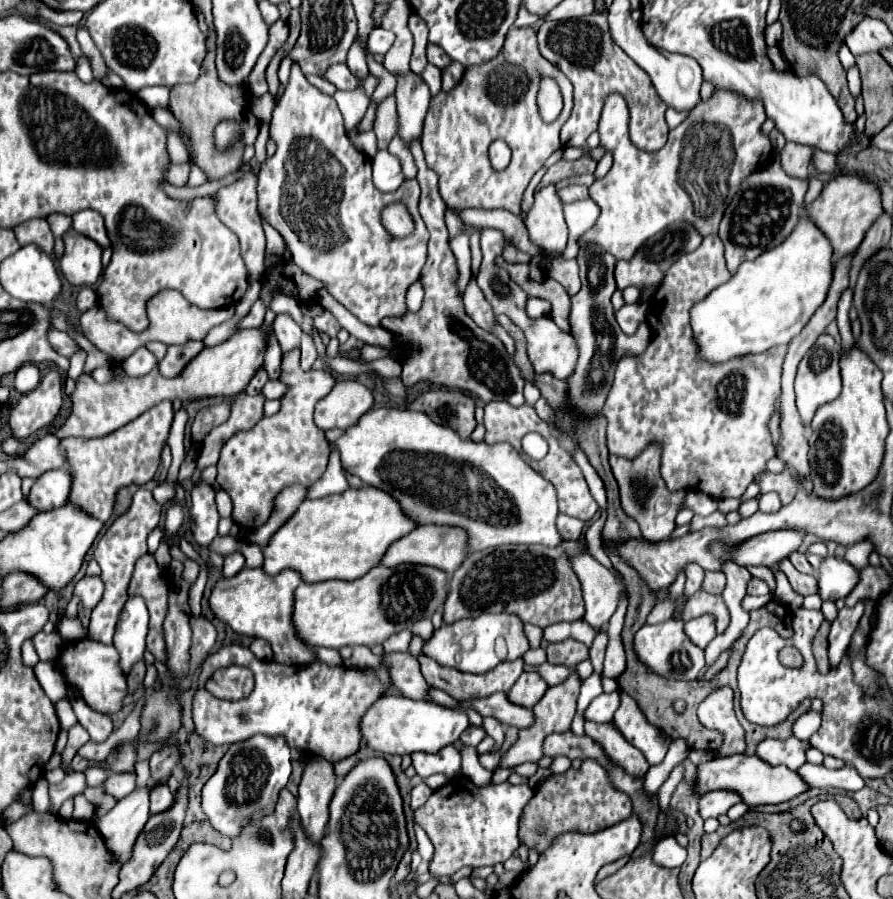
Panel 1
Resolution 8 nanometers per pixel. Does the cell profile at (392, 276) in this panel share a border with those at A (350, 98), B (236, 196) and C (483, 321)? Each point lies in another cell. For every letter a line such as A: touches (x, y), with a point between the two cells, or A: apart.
A: touches (340, 112)
B: touches (257, 193)
C: apart

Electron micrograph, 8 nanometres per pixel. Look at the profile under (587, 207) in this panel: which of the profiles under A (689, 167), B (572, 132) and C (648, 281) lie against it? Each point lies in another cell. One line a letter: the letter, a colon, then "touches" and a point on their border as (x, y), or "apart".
A: touches (594, 222)
B: apart
C: apart

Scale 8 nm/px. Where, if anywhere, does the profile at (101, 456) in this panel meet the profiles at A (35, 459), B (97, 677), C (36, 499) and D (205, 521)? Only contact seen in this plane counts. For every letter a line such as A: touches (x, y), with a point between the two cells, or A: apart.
A: touches (65, 452)
B: apart
C: touches (72, 482)
D: apart

